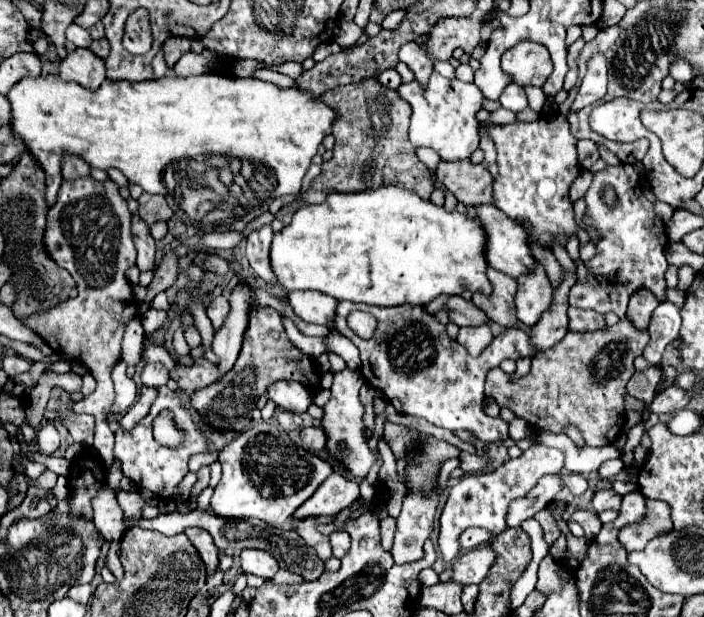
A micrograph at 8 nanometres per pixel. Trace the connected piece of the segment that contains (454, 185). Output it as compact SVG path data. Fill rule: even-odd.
M468 159L454 163L440 161L436 177L464 205L492 203L492 175L484 163L472 165Z

